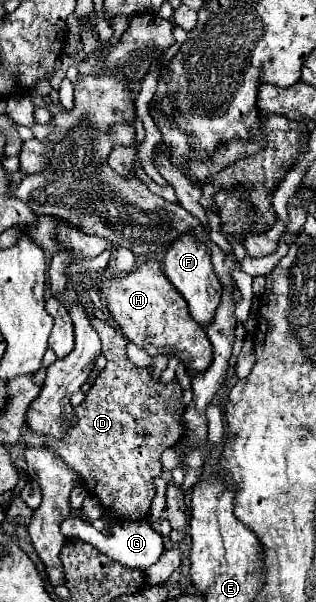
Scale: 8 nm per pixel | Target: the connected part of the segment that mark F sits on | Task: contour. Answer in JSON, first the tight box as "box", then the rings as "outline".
{"box":[164,233,222,327],"outline":[[[190,233],[180,237],[166,251],[164,273],[170,279],[170,283],[178,289],[178,293],[186,299],[188,311],[194,317],[194,321],[198,321],[198,325],[202,325],[202,327],[210,325],[214,319],[214,313],[220,305],[220,293],[222,293],[220,281],[218,281],[218,277],[212,269],[212,263],[210,263],[210,249]]]}

